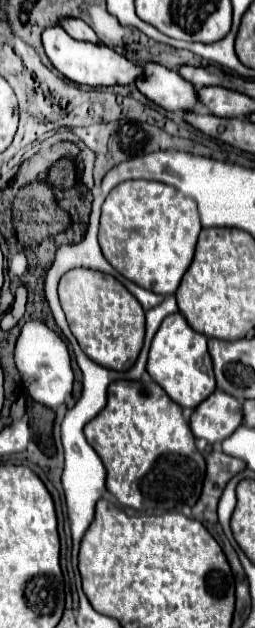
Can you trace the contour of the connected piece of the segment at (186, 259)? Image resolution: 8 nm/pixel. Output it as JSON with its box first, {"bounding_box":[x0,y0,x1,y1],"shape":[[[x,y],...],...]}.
{"bounding_box":[99,180,199,296],"shape":[[[127,180],[115,186],[103,204],[99,244],[107,262],[127,280],[169,296],[175,294],[193,260],[199,232],[197,202],[163,182]]]}

